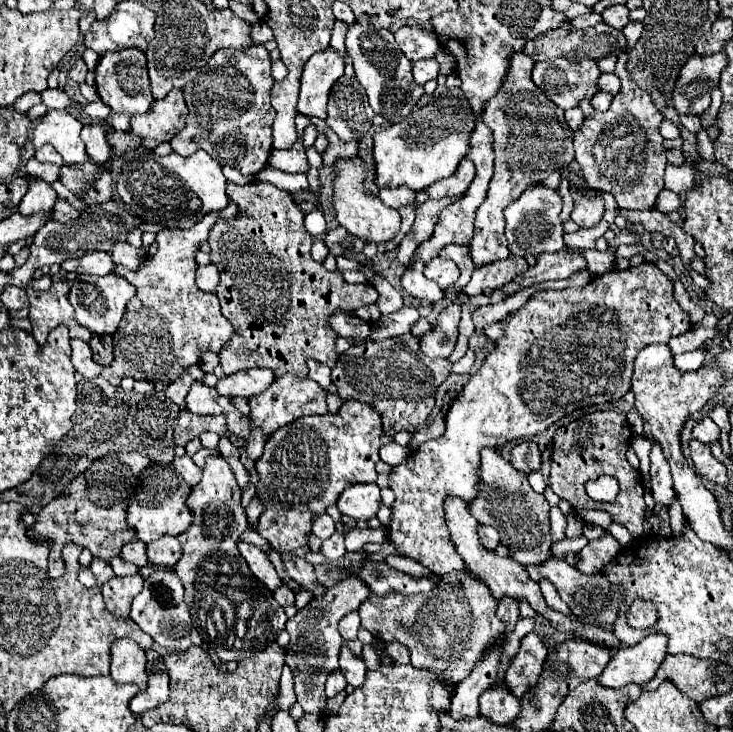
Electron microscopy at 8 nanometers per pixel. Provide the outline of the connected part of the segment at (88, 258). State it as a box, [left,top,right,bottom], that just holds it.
[61,251,113,275]

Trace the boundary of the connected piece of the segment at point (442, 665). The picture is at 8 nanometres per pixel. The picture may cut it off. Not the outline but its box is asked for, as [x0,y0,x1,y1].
[357,577,505,687]

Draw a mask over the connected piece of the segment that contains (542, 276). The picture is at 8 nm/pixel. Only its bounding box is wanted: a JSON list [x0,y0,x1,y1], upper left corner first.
[503,249,587,297]

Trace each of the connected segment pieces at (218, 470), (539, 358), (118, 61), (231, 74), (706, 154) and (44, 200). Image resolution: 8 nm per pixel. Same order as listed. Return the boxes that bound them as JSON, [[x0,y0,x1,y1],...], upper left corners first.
[[175,455,287,661],[385,261,689,575],[95,49,155,113],[171,45,275,175],[696,128,715,162],[17,179,57,215]]

